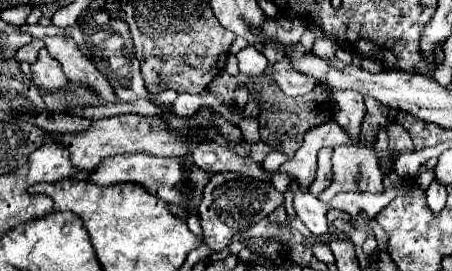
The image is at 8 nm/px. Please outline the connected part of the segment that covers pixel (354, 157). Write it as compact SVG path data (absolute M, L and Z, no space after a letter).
M372 141L362 145L340 145L334 147L332 155L334 179L318 199L328 203L336 193L384 193L384 173L378 167L378 157Z

